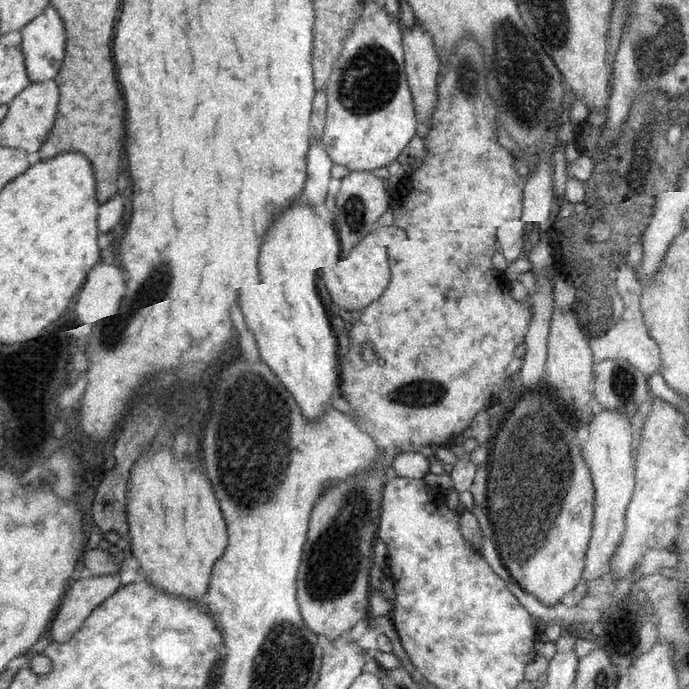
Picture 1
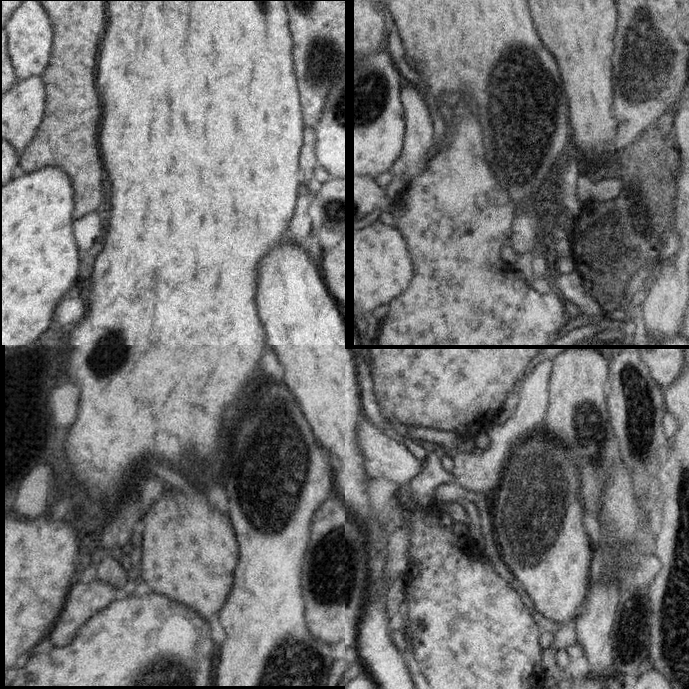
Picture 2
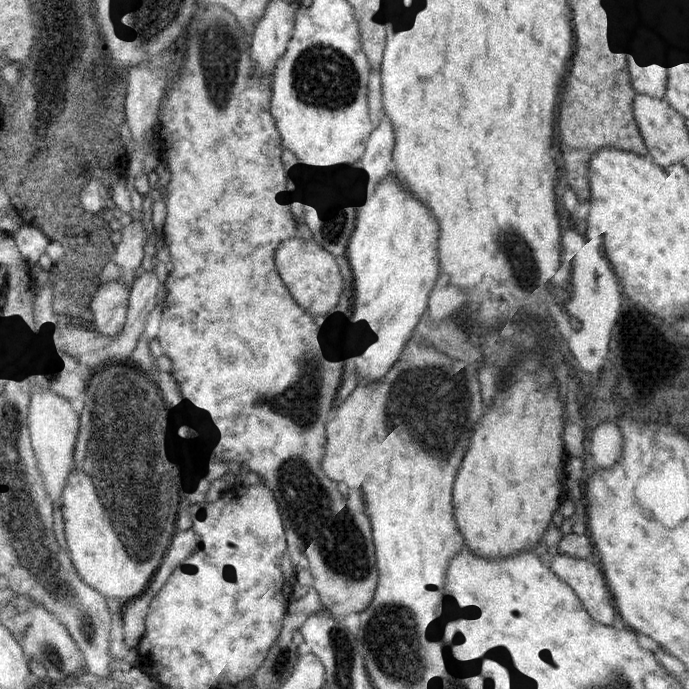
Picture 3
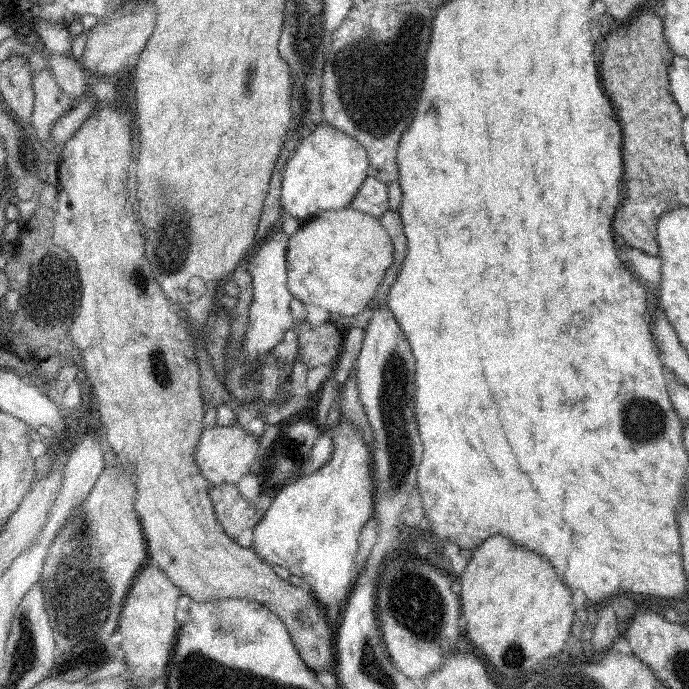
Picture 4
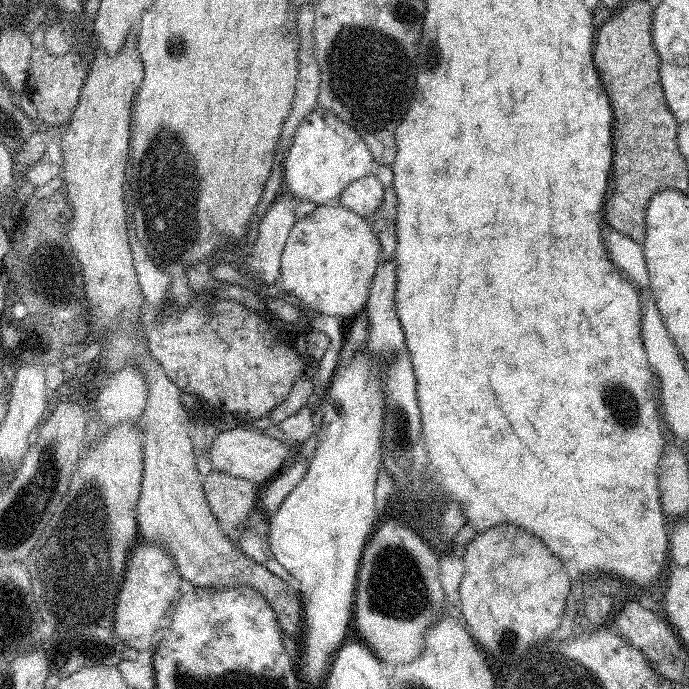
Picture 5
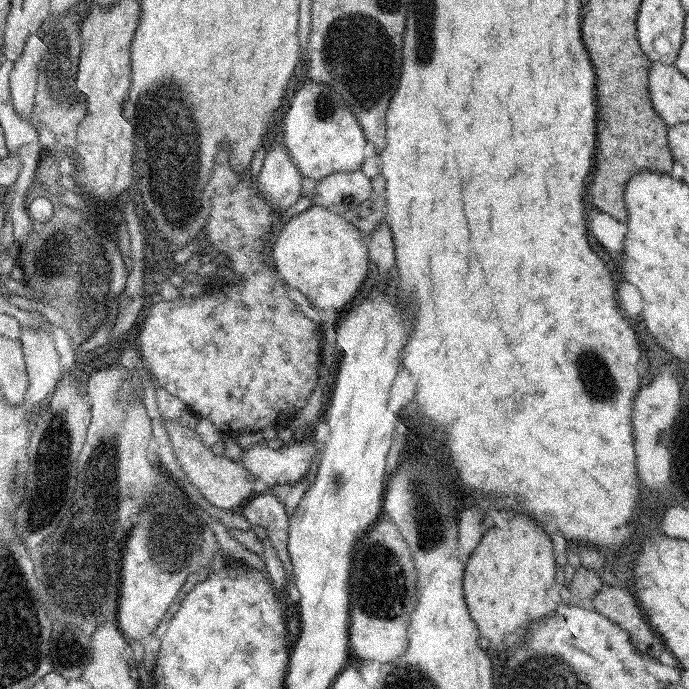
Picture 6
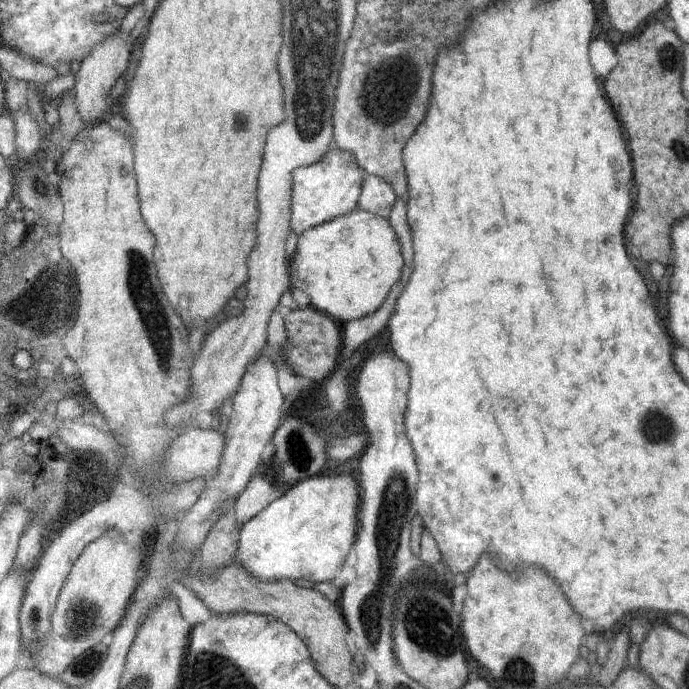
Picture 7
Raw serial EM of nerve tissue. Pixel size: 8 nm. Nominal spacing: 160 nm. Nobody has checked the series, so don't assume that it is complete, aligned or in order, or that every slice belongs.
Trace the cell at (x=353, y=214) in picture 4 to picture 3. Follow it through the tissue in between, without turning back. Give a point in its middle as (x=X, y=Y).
(x=311, y=275)

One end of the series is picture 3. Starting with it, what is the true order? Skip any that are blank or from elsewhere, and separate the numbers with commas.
3, 1, 2, 6, 5, 4, 7

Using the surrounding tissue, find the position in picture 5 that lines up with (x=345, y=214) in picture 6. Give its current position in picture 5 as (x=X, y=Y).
(x=351, y=221)

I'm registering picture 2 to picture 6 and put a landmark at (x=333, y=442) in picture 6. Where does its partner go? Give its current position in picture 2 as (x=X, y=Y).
(x=361, y=439)

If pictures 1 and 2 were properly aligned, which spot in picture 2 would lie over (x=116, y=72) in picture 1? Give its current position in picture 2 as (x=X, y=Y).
(x=105, y=75)

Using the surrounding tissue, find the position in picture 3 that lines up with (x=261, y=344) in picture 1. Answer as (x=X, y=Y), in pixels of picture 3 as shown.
(x=409, y=348)

